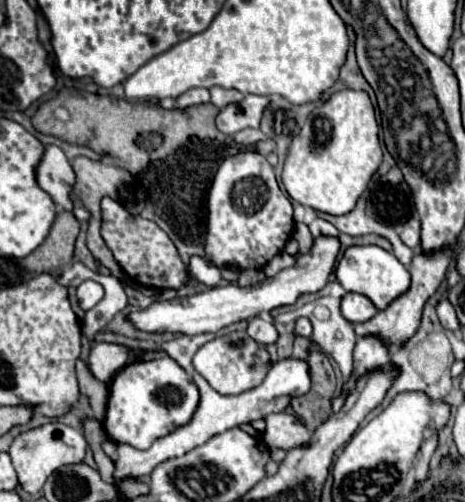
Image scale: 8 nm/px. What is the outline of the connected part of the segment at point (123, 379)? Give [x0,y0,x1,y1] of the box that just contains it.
[103,357,199,449]

